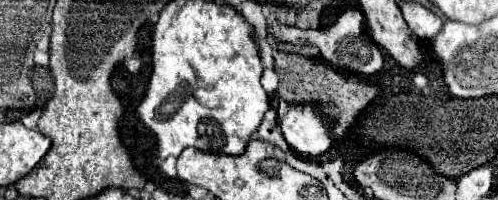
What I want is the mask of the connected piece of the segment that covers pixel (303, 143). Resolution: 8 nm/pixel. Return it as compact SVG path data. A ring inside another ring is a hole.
M295 105L279 125L293 151L315 157L325 153L333 143L329 135L329 121L331 119L321 115L321 111L315 111L313 105Z

